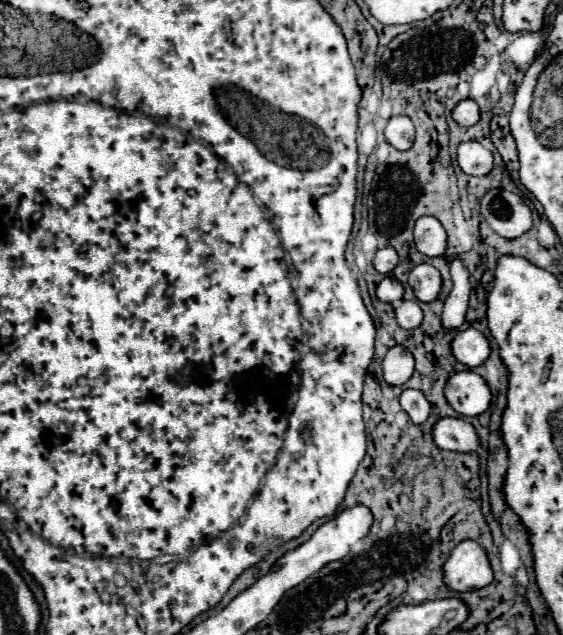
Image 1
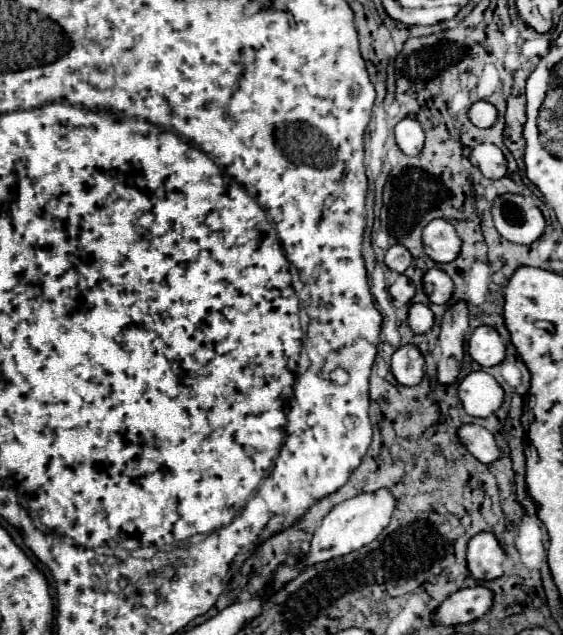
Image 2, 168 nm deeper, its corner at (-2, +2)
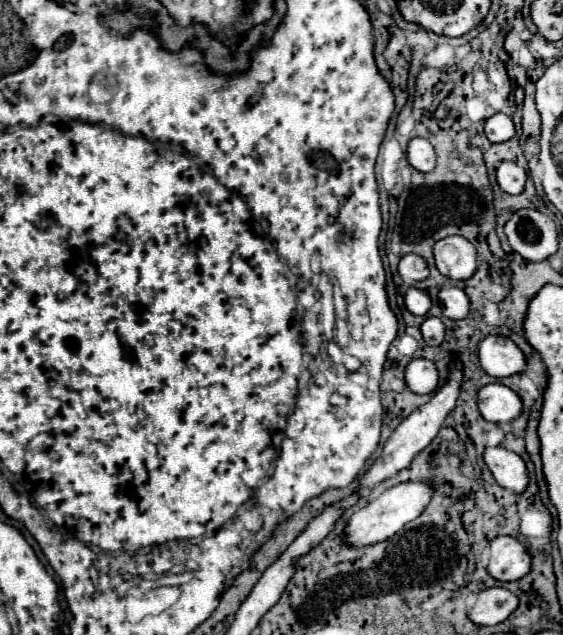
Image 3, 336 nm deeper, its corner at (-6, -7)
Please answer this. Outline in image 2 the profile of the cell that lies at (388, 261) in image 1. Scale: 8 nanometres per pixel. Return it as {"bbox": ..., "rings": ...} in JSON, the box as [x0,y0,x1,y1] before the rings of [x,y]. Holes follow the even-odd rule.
{"bbox":[385,246,411,272],"rings":[[[391,246],[389,250],[387,250],[387,254],[385,254],[385,264],[391,268],[391,270],[395,270],[395,272],[405,272],[407,268],[409,268],[409,264],[411,264],[411,252],[405,248],[405,246]]]}

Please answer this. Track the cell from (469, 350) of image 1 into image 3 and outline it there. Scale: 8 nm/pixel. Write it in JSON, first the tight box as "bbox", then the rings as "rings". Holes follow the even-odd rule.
{"bbox":[479,335,527,377],"rings":[[[487,335],[481,341],[479,363],[491,377],[509,377],[527,367],[519,347],[503,335]]]}

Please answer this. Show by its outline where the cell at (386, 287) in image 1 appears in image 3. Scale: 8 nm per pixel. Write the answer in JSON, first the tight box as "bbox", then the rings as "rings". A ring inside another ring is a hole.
{"bbox":[405,287,431,315],"rings":[[[409,287],[407,293],[405,293],[405,307],[413,315],[425,315],[431,307],[431,299],[429,299],[427,291],[421,291],[417,287]]]}

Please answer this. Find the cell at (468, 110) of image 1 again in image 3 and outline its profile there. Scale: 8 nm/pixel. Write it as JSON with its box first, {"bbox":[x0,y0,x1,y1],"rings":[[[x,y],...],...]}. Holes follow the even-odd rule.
{"bbox":[485,113,515,143],"rings":[[[495,113],[493,117],[489,117],[485,121],[485,135],[493,143],[509,141],[515,135],[515,127],[513,127],[511,117],[507,117],[503,113]]]}

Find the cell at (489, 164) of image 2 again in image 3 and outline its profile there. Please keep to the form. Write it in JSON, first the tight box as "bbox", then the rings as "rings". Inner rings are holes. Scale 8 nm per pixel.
{"bbox":[495,161,527,195],"rings":[[[501,161],[497,165],[495,175],[497,175],[497,183],[499,183],[501,191],[505,191],[505,193],[517,195],[517,193],[521,193],[525,189],[525,179],[527,179],[525,169],[521,169],[513,161]]]}

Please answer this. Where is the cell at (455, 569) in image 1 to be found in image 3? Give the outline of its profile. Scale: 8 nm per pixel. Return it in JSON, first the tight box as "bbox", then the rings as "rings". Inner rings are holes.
{"bbox":[487,537,531,581],"rings":[[[495,537],[491,543],[491,559],[487,571],[499,581],[517,581],[531,569],[527,543],[513,537]]]}

